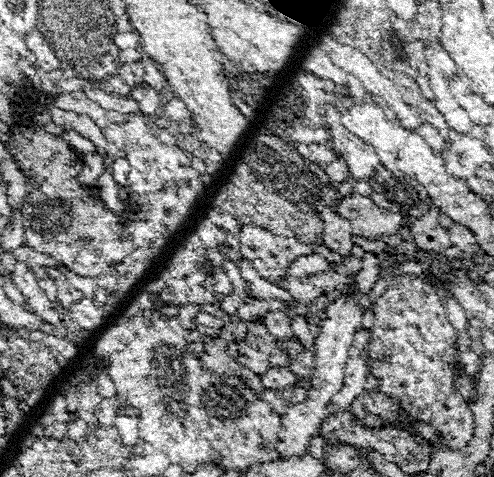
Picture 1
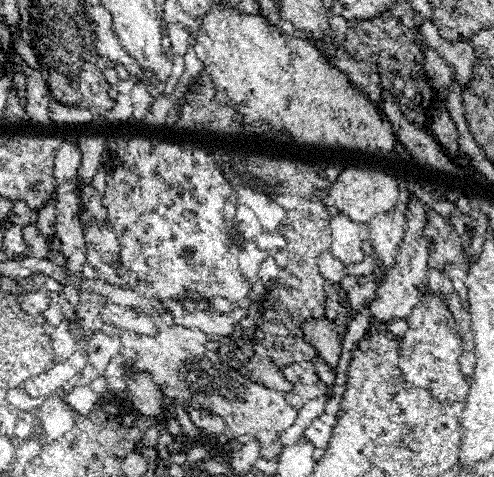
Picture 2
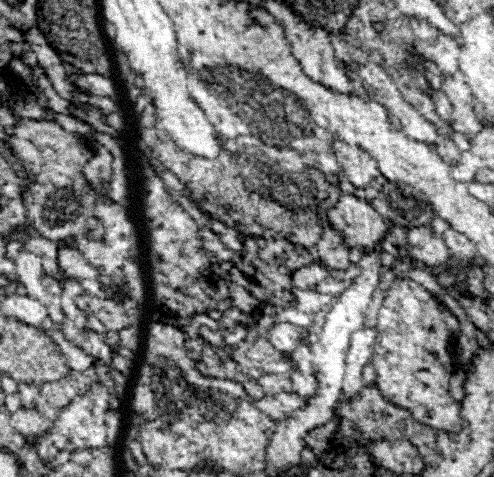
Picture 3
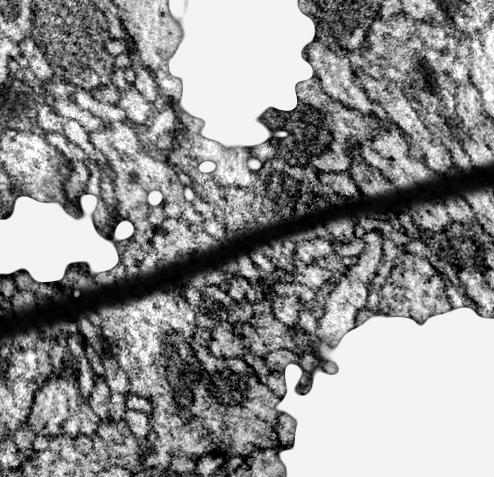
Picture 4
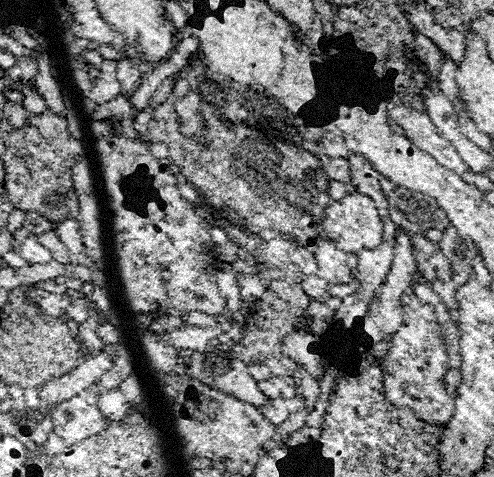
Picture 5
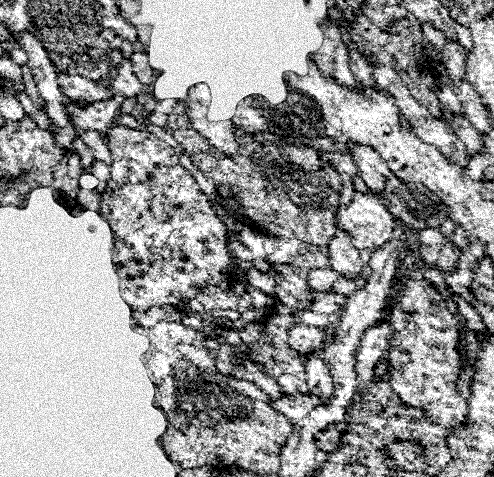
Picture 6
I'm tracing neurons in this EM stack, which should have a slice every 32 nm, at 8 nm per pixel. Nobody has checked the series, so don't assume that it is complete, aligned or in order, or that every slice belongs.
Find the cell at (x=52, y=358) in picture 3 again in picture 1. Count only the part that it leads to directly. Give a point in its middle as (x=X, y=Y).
(x=29, y=366)

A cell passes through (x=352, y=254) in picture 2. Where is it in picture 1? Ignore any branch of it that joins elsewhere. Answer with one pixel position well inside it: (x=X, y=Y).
(x=338, y=237)

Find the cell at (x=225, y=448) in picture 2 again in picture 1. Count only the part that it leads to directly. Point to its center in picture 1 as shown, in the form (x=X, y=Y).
(x=190, y=415)

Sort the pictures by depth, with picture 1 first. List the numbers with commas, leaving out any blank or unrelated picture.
1, 4, 3, 6, 5, 2

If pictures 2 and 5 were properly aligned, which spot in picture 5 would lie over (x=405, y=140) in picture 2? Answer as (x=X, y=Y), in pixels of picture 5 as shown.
(x=399, y=116)

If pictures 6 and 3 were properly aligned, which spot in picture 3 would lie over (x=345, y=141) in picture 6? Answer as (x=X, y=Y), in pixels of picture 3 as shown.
(x=332, y=141)

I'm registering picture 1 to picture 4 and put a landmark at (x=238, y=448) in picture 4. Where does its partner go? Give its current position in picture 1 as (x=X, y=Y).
(x=235, y=460)

